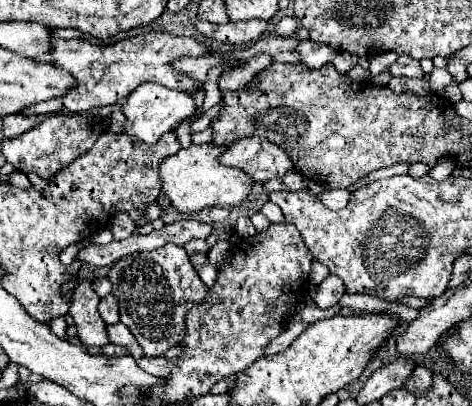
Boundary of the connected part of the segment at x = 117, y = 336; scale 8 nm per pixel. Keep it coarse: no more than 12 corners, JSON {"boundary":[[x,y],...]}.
{"boundary":[[109,324],[107,336],[113,344],[129,348],[135,360],[141,358],[141,348],[125,324]]}

